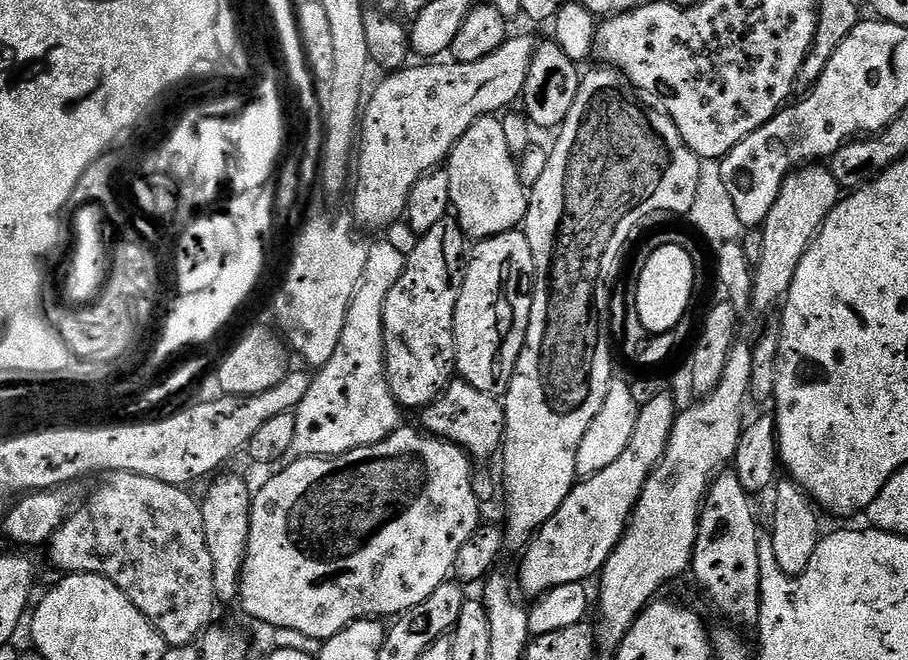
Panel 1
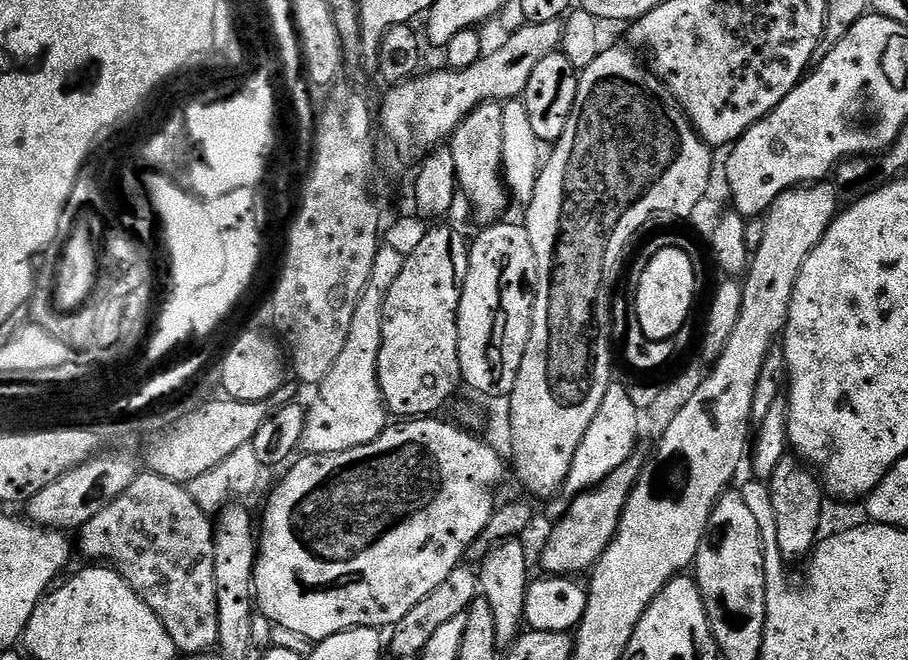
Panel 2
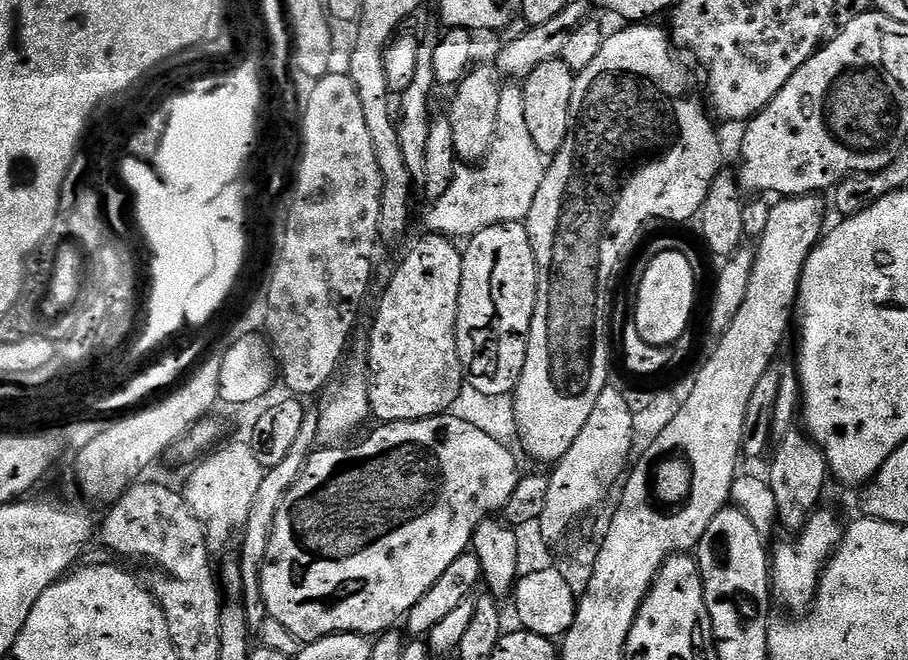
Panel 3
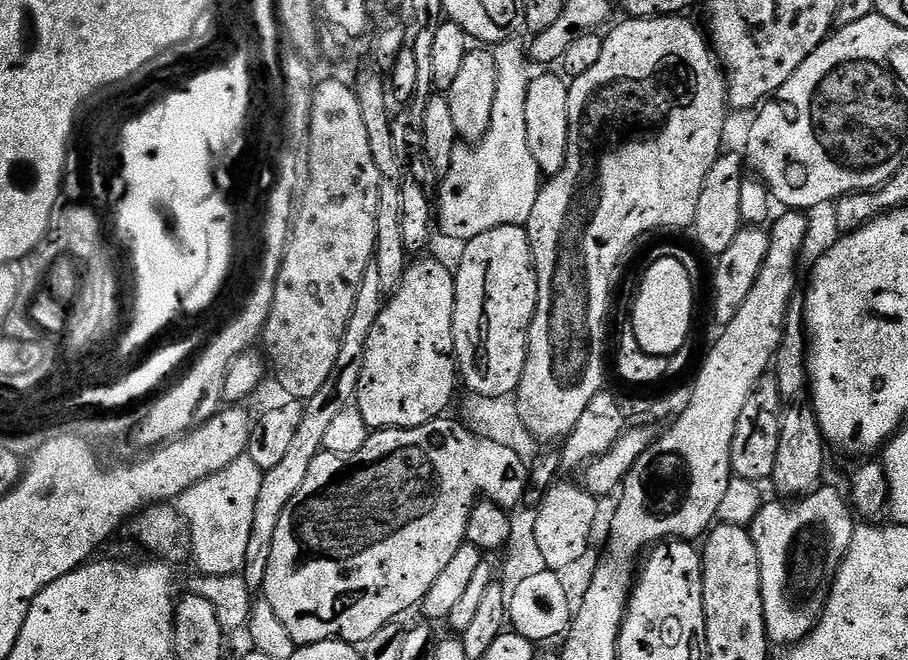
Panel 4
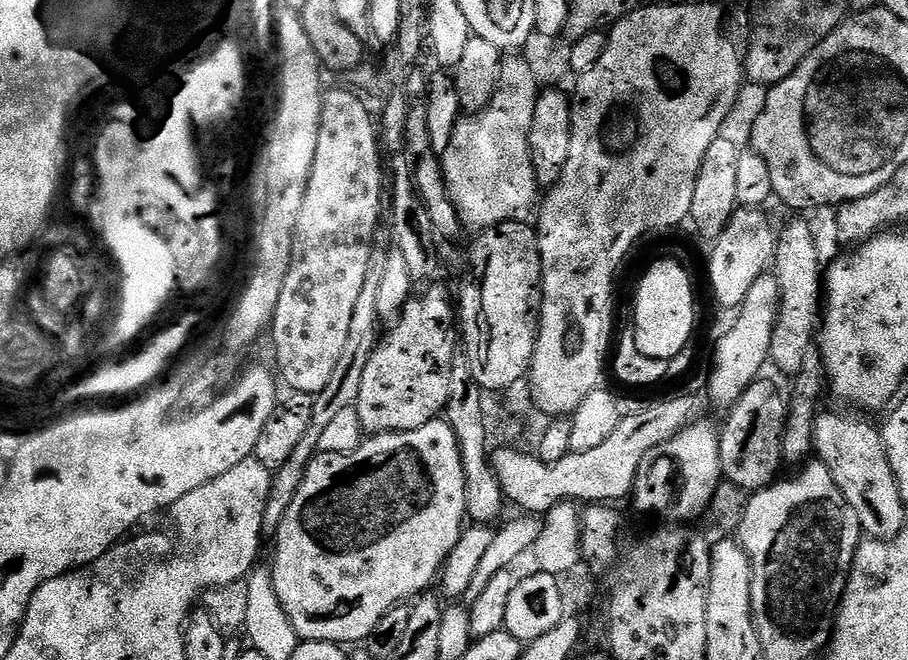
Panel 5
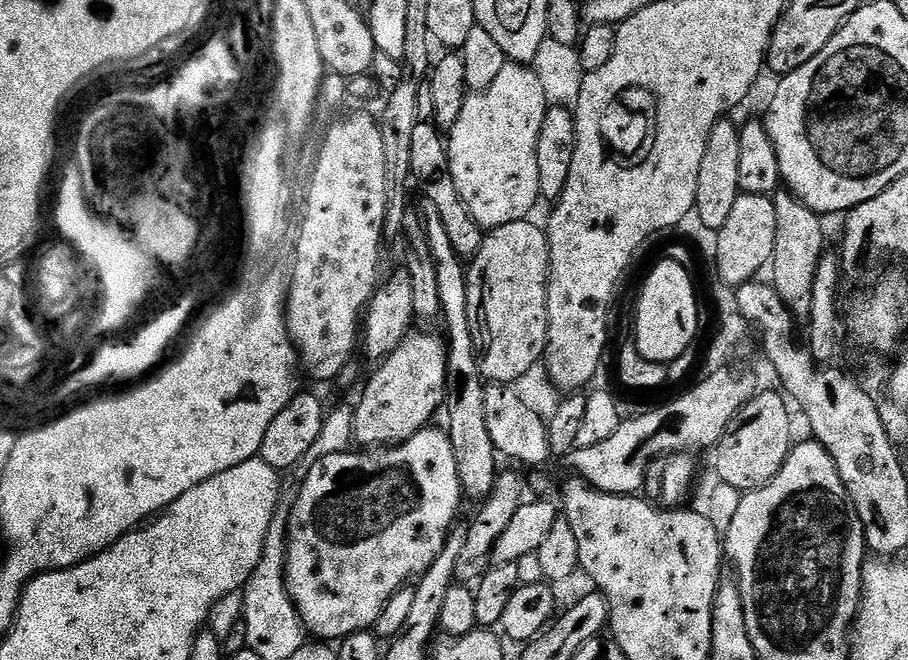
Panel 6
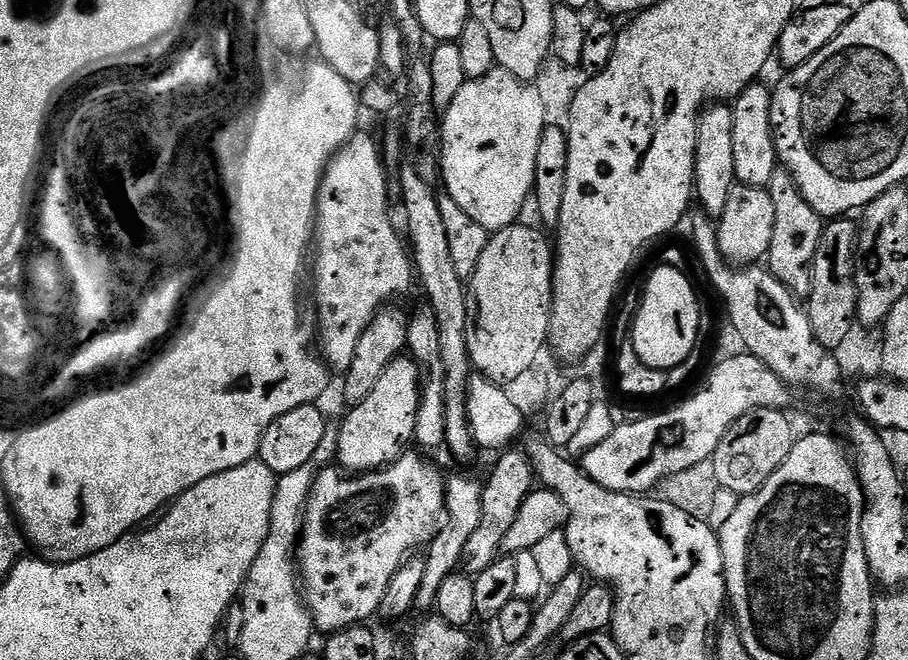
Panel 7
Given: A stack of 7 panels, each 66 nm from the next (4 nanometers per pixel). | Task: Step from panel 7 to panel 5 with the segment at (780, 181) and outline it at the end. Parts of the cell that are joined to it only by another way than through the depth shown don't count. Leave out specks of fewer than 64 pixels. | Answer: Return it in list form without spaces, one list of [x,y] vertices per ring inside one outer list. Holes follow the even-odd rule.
[[[792,220],[782,228],[776,242],[774,276],[780,282],[780,307],[770,360],[773,365],[776,363],[778,371],[795,378],[800,375],[809,351],[817,347],[822,327],[822,267],[808,220]]]

